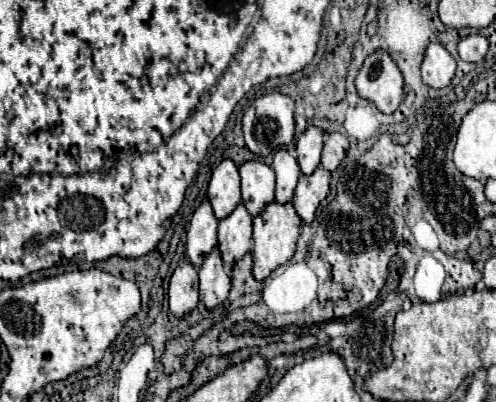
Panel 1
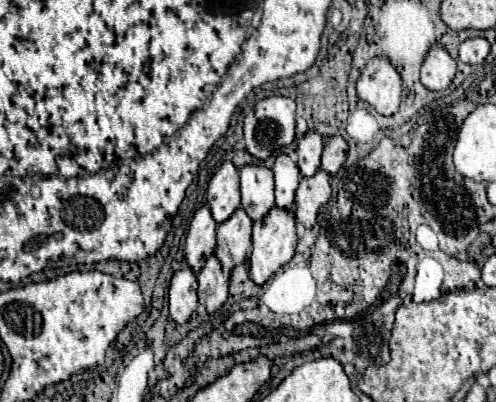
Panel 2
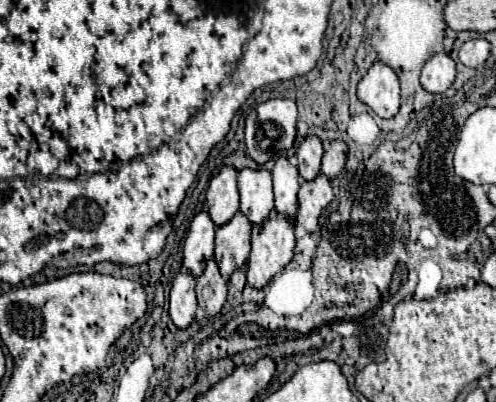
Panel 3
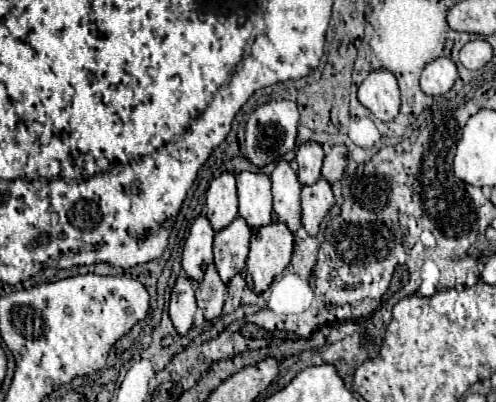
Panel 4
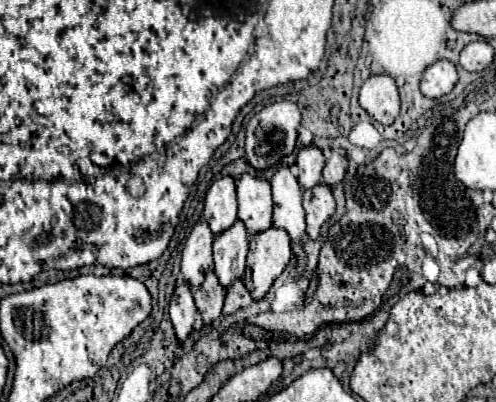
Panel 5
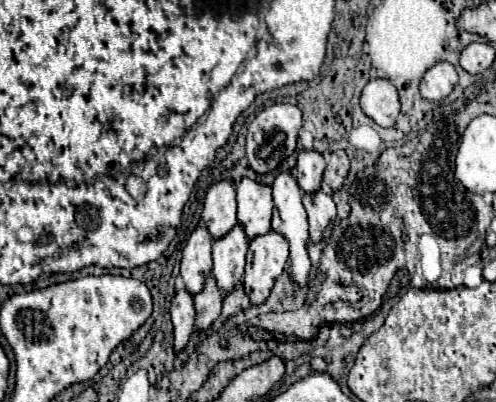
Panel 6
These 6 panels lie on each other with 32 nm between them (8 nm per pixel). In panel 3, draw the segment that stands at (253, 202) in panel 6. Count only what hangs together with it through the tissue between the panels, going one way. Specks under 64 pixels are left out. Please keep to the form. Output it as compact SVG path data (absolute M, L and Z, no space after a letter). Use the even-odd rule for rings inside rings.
M244 168L238 174L240 210L252 224L262 224L274 210L272 172L264 168Z

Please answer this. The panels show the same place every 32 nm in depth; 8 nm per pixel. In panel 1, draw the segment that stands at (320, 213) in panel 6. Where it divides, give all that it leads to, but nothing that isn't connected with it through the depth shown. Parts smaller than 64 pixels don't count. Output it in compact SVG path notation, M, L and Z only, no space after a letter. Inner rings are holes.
M318 166L312 174L300 174L292 204L304 224L310 224L314 220L314 212L318 204L326 198L328 190L330 190L330 172L326 168Z

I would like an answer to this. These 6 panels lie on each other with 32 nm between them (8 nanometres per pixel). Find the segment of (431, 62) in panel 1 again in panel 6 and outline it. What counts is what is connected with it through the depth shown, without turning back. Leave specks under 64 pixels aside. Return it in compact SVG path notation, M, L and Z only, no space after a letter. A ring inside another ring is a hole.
M438 62L426 70L420 82L420 94L432 102L442 100L454 90L456 82L458 82L456 68L450 62Z

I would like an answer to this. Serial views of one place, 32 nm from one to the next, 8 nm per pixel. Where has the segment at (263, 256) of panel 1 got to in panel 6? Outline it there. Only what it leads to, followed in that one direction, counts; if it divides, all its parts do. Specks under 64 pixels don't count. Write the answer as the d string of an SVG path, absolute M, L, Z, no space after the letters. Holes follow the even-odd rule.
M270 230L264 236L252 238L246 256L244 288L254 304L260 304L268 298L274 280L284 272L288 264L288 256L288 240L280 232Z

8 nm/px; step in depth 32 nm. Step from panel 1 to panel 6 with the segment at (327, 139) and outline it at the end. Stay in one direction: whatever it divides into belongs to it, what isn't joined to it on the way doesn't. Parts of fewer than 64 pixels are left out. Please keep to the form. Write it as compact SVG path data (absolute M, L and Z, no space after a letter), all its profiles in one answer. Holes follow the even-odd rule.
M344 150L332 152L328 156L328 166L324 170L324 184L328 184L332 190L336 190L344 182L348 168L350 168L350 160L348 160L346 152Z

